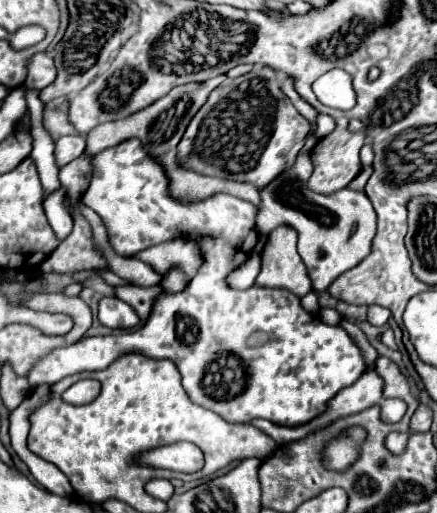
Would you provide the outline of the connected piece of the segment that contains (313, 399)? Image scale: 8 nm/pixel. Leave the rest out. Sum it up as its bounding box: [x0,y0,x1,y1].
[28,138,366,426]

